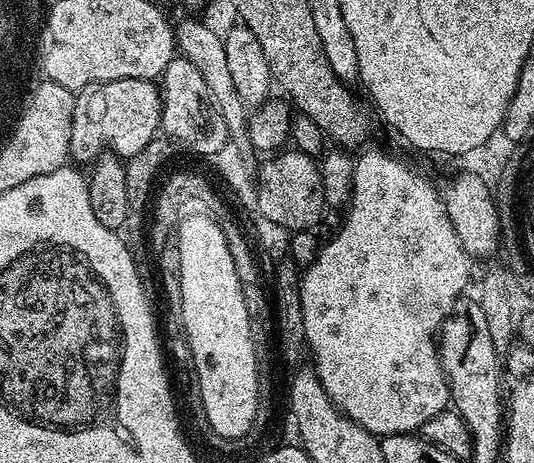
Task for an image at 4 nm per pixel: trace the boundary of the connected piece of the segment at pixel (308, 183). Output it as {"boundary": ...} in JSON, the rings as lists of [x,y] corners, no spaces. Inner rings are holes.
{"boundary":[[[283,148],[258,167],[255,206],[263,222],[279,226],[283,232],[311,230],[323,218],[325,203],[319,163],[314,157],[294,148]]]}

